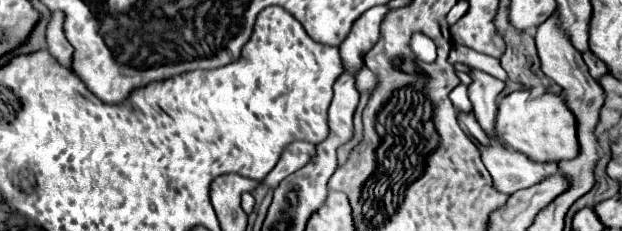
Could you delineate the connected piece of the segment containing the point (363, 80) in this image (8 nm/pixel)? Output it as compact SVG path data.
M362 68L362 70L358 72L356 88L358 88L358 90L364 90L364 92L368 92L368 94L370 94L370 90L374 88L374 84L376 84L376 76L374 76L368 68Z

